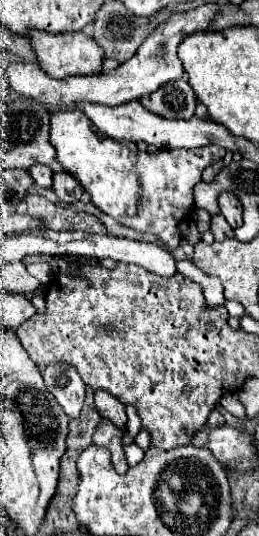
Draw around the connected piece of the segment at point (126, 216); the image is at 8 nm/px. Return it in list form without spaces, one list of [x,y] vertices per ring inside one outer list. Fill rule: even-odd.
[[[60,110],[50,116],[50,144],[56,148],[56,162],[72,174],[80,186],[90,194],[90,200],[96,208],[100,208],[104,214],[112,216],[118,224],[134,228],[138,232],[150,232],[162,240],[162,244],[172,252],[180,246],[178,236],[178,224],[180,220],[188,218],[188,214],[194,208],[192,200],[192,188],[202,180],[202,172],[208,164],[214,164],[216,160],[224,158],[226,150],[220,146],[202,146],[202,148],[176,148],[176,150],[158,150],[154,154],[142,152],[136,148],[134,142],[114,140],[106,134],[96,132],[92,126],[92,120],[82,110]]]

